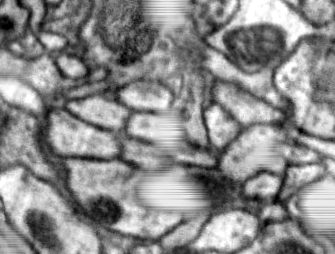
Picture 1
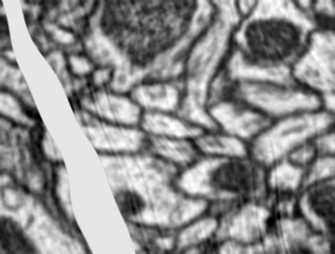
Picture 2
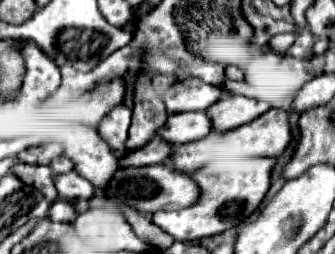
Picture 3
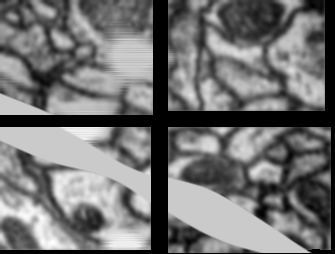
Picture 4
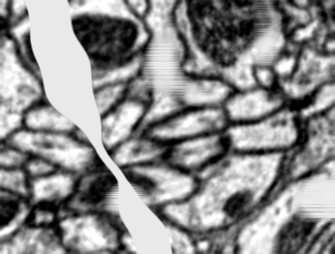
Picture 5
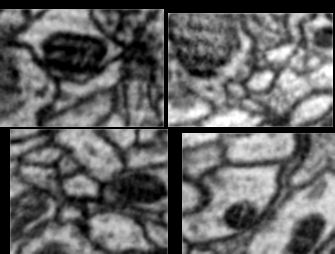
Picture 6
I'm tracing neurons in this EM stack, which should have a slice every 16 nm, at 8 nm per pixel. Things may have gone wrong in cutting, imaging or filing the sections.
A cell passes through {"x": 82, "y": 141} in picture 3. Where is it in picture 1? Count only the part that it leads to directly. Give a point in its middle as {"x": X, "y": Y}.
{"x": 246, "y": 156}

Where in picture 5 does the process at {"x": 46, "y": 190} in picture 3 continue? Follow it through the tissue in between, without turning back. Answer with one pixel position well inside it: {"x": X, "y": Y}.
{"x": 16, "y": 181}

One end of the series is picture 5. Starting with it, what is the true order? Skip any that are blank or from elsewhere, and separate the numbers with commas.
5, 2, 4, 6, 1, 3

